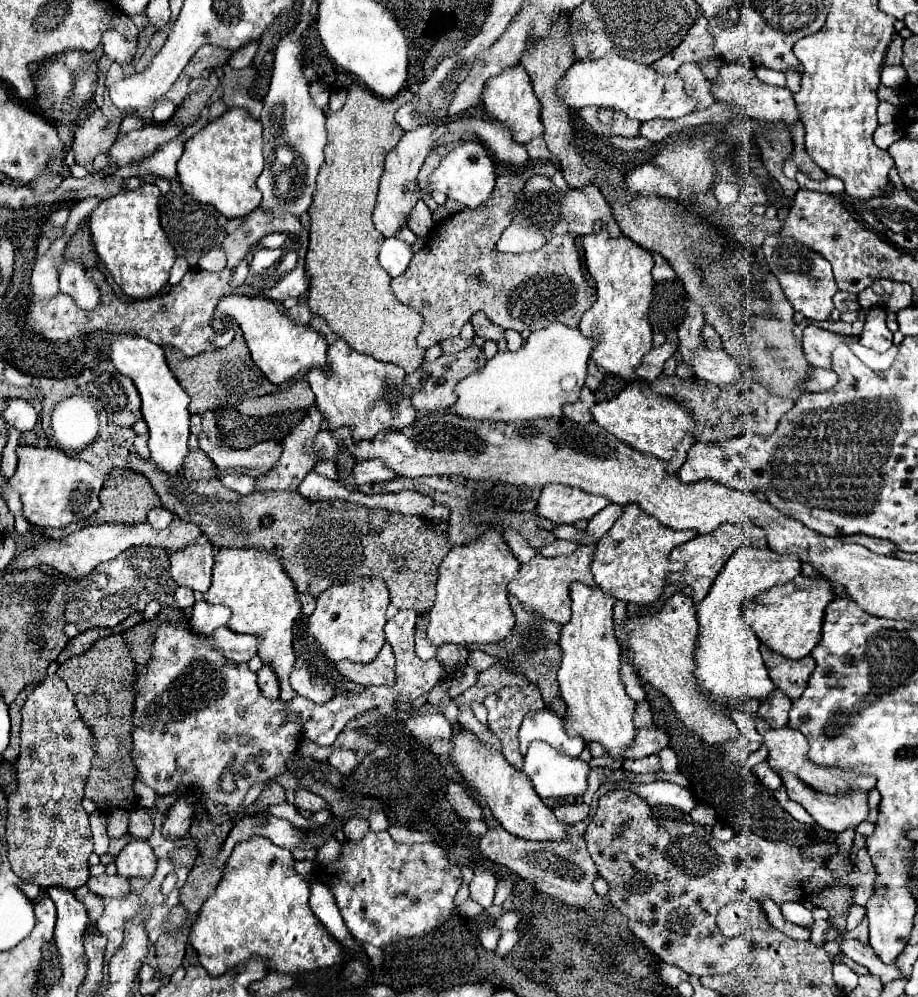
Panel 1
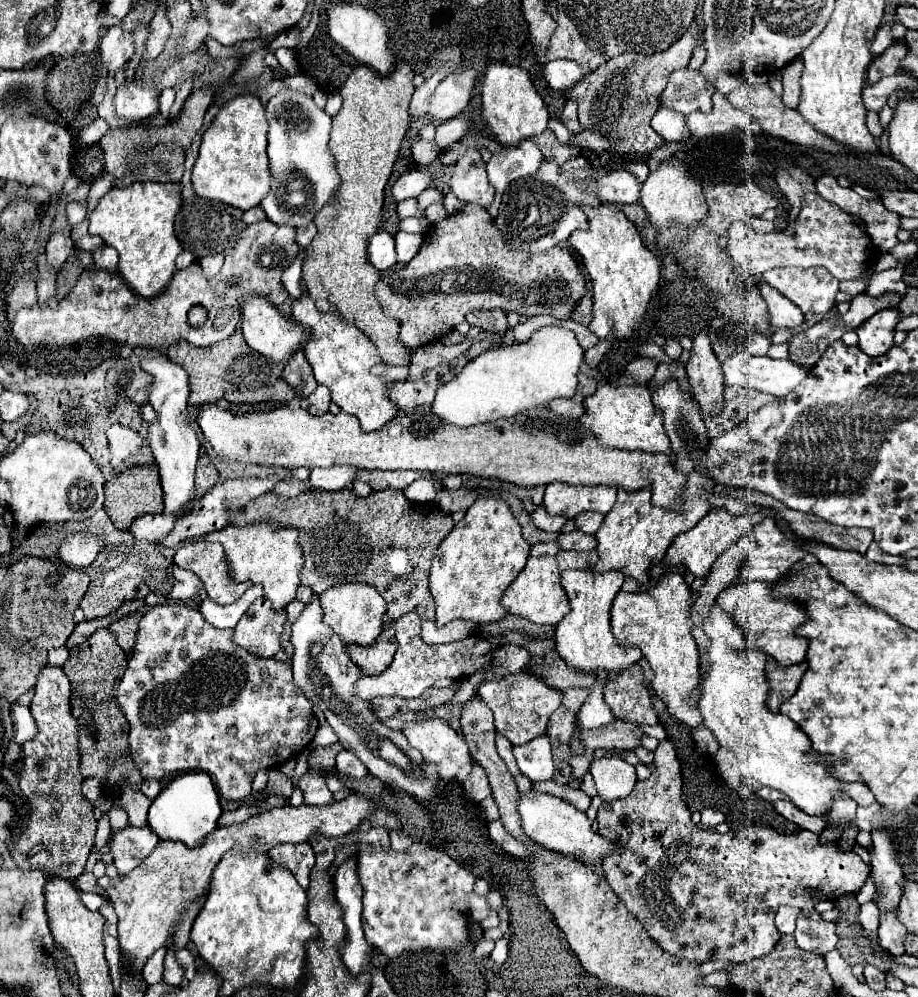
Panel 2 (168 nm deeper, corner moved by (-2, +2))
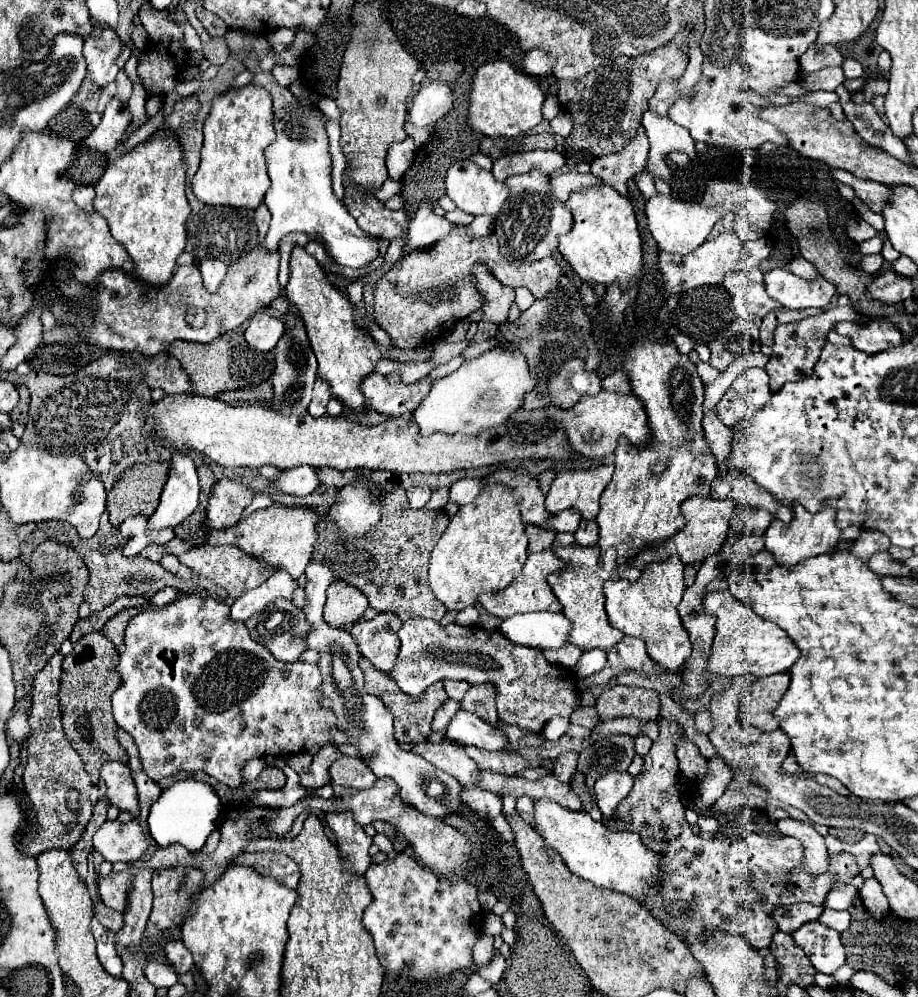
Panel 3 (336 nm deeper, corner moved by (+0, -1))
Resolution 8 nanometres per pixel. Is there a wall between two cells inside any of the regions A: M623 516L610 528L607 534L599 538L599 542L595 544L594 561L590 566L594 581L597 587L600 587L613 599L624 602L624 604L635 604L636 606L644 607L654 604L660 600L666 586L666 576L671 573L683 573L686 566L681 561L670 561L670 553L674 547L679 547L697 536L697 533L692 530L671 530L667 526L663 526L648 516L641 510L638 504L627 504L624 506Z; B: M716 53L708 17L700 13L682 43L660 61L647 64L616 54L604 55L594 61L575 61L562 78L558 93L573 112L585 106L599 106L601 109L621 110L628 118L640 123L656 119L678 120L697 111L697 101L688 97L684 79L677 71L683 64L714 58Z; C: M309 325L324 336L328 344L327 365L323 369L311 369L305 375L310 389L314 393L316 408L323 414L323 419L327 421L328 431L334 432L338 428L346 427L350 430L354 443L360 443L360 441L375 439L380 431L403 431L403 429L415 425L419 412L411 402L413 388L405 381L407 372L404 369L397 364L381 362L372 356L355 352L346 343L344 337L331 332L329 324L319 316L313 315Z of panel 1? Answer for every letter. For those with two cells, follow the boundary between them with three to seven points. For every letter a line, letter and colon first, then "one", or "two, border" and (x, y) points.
A: one
B: two, border (652, 65), (664, 74), (676, 73)
C: one

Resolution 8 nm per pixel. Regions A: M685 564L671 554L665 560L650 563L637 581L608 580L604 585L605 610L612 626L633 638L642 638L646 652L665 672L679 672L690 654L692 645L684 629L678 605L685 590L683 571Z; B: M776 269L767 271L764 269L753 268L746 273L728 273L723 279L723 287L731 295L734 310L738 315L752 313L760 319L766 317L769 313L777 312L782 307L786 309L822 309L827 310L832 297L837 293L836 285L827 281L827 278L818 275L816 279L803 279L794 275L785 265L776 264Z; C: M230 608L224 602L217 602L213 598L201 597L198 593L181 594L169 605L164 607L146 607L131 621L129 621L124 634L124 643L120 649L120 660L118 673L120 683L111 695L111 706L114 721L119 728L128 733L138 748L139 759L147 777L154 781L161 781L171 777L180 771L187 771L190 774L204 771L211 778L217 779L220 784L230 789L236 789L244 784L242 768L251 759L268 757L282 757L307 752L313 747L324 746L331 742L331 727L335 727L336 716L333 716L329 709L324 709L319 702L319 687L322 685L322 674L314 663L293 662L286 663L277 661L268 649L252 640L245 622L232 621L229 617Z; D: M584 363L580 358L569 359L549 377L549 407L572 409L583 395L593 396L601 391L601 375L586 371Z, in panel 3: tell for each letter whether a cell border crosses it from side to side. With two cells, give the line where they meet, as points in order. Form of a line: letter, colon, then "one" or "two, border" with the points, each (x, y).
A: one
B: two, border (764, 270), (762, 275), (766, 292), (783, 306)
C: one
D: one

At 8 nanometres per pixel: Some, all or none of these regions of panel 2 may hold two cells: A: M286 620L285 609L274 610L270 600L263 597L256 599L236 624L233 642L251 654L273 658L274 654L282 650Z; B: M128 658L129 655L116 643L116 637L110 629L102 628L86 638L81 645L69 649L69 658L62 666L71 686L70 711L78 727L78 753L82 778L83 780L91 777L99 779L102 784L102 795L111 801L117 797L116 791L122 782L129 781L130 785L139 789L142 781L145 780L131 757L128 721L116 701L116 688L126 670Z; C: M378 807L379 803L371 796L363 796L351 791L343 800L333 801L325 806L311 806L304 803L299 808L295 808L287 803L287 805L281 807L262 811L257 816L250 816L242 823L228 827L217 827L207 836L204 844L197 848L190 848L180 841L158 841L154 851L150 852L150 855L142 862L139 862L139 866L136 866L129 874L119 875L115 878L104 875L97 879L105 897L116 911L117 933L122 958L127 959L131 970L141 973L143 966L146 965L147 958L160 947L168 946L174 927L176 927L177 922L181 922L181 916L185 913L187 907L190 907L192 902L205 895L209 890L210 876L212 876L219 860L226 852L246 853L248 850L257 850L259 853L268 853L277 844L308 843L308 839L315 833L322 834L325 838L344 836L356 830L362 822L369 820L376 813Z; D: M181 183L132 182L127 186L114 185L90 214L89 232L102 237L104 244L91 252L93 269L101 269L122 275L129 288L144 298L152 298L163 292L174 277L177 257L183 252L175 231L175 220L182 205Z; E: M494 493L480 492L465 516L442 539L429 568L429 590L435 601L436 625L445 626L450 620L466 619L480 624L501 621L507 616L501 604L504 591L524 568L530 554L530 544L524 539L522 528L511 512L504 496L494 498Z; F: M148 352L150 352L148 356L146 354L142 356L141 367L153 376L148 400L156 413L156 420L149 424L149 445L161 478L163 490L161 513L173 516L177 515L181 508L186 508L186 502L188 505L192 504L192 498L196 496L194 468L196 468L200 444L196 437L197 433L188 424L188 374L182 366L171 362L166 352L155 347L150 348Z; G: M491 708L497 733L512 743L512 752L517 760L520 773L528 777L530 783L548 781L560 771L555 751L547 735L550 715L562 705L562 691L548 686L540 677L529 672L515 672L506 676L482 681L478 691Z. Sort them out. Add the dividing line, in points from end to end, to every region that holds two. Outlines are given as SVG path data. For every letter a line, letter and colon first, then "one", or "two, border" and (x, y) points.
A: one
B: one
C: one
D: two, border (104, 243), (112, 246), (117, 251), (117, 272)
E: one
F: one
G: two, border (546, 734), (543, 733), (524, 743), (513, 745)

